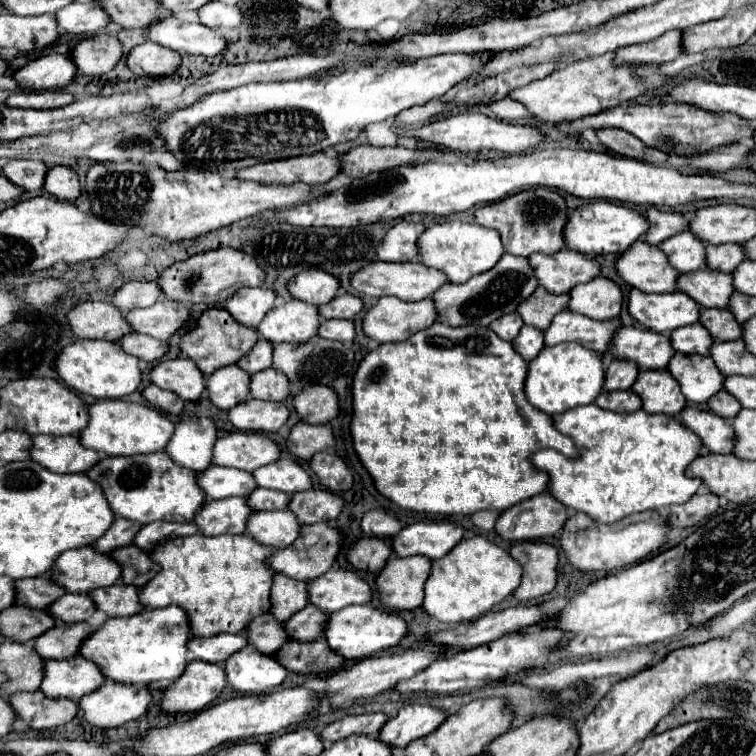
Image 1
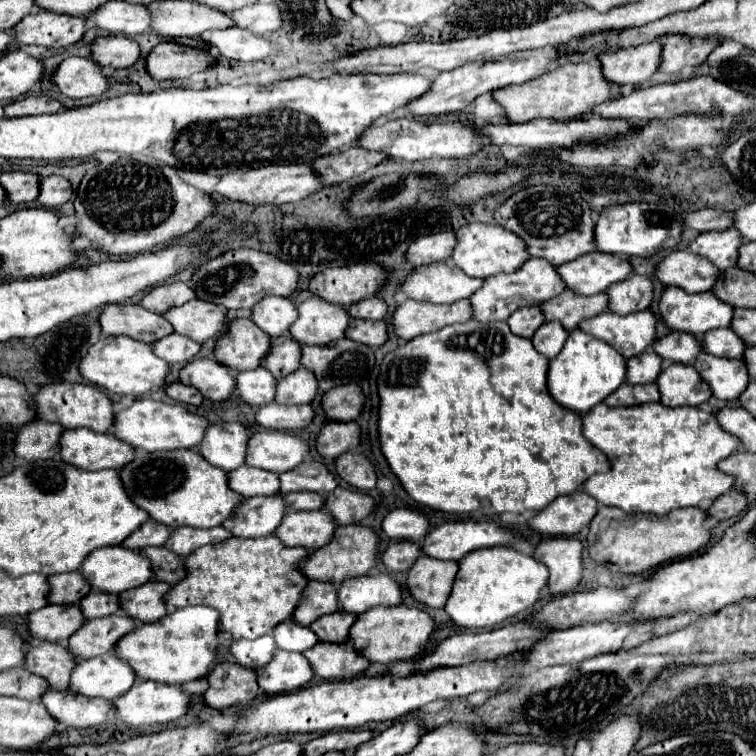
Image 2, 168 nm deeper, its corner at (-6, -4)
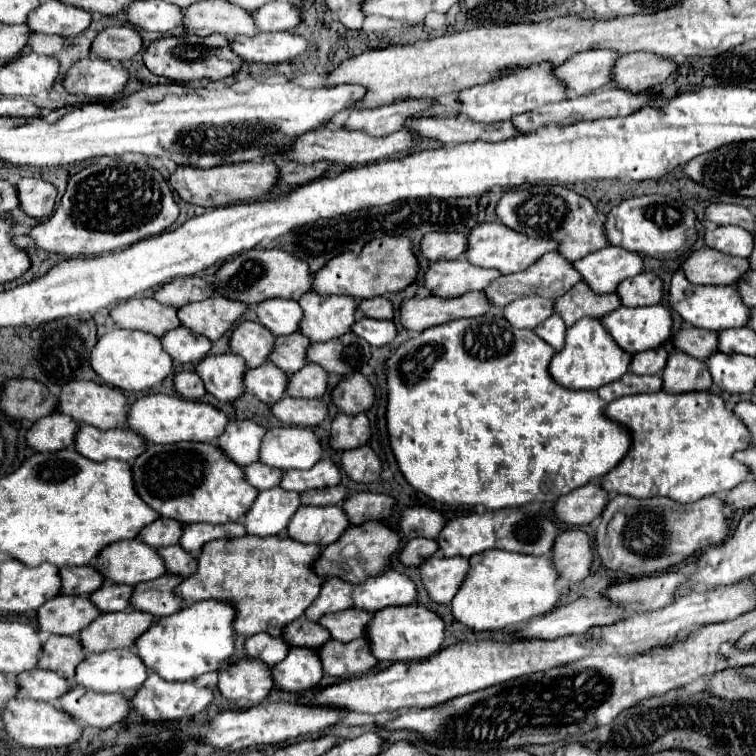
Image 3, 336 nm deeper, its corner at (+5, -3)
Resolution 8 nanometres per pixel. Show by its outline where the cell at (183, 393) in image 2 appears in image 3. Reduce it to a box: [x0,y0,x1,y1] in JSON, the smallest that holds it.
[174,371,206,401]

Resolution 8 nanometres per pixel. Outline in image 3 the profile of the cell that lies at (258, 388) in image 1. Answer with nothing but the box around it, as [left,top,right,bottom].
[286,363,326,399]

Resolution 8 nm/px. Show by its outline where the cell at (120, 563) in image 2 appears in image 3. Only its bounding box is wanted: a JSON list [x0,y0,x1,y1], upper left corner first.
[94,539,166,585]

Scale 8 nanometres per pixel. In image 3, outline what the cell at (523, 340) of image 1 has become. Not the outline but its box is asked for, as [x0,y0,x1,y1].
[536,315,566,351]

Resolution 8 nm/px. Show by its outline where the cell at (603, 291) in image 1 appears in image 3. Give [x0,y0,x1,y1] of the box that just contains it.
[616,273,662,307]

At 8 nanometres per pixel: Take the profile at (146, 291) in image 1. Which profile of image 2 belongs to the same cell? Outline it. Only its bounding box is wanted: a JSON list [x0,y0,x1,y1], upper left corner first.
[141,282,195,312]

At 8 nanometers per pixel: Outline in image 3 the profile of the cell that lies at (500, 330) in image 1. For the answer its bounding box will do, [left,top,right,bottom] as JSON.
[504,295,554,329]

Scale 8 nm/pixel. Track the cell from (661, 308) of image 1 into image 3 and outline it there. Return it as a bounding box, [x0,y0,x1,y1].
[668,271,750,331]

